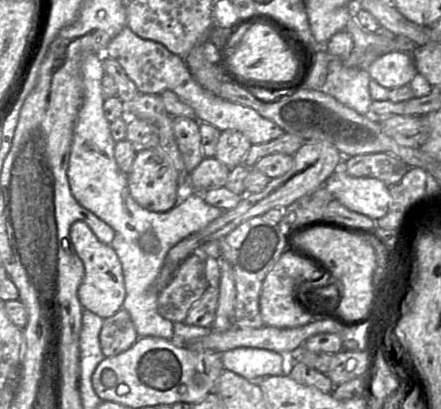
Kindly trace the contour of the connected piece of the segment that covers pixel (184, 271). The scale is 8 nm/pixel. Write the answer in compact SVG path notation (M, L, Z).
M194 252L180 263L175 277L159 294L159 314L173 323L184 322L189 310L202 297L206 289L207 284L203 273L203 256L199 252Z

